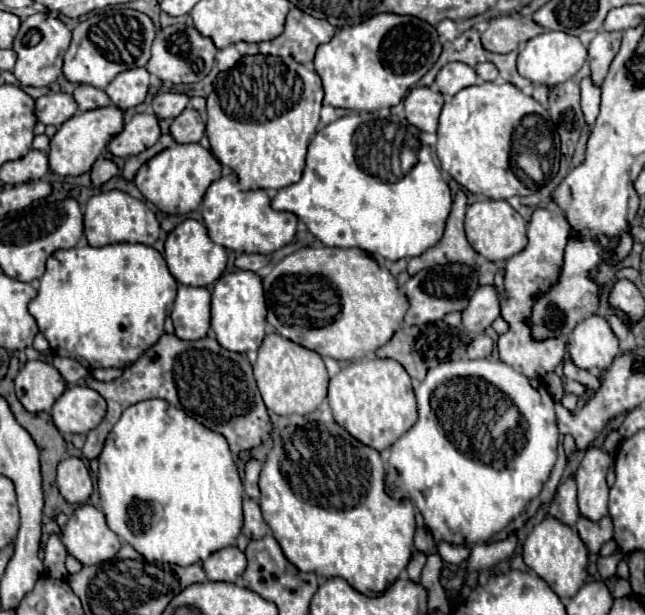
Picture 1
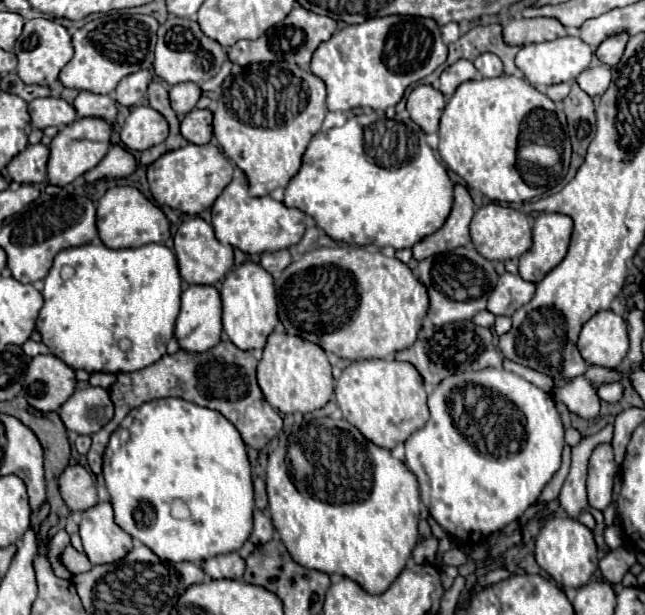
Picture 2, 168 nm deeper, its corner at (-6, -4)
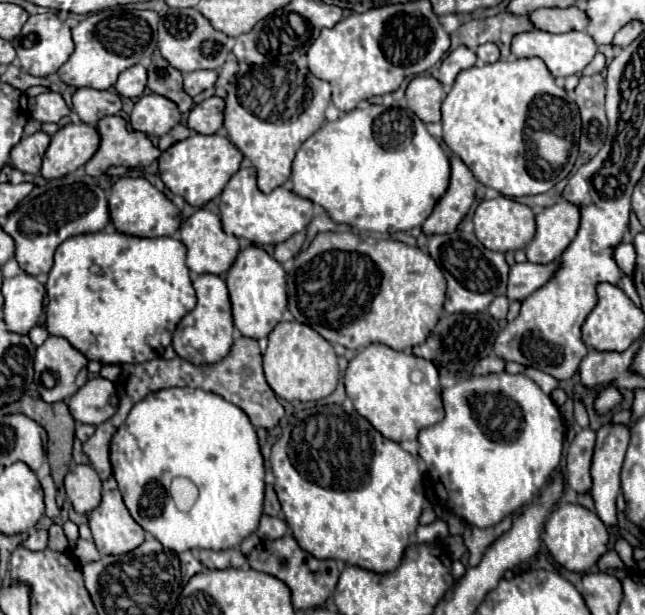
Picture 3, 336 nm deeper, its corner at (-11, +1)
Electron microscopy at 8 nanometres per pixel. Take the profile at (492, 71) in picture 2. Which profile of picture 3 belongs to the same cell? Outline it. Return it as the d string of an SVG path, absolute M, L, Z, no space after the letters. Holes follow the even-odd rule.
M482 44L482 46L476 50L476 54L478 54L478 60L480 60L482 64L494 64L494 62L500 60L500 50L498 50L496 44Z

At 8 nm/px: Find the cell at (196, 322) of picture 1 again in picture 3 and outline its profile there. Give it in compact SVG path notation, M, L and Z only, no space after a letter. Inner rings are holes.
M204 274L194 278L194 290L198 296L196 308L180 320L174 332L172 346L180 358L192 364L212 364L216 360L222 360L228 354L228 348L232 346L234 326L232 326L232 314L230 314L228 288L220 276Z

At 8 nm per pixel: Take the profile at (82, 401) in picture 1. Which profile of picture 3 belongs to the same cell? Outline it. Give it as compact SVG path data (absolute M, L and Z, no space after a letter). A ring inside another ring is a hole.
M90 378L70 400L68 408L74 420L98 426L114 416L118 398L114 384L106 378Z

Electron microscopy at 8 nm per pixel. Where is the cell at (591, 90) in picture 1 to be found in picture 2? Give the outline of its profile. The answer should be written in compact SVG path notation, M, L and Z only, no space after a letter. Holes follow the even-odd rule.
M589 67L577 77L577 85L591 97L603 95L611 83L611 73L605 67Z

